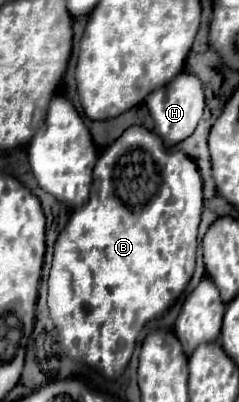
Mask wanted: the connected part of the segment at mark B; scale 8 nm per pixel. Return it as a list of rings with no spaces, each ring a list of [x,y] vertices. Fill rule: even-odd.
[[[132,126],[128,128],[112,146],[108,146],[102,156],[98,158],[98,164],[94,168],[94,184],[90,190],[90,200],[82,208],[76,208],[62,230],[62,234],[56,240],[54,246],[54,260],[50,268],[50,278],[48,278],[48,308],[50,308],[50,318],[56,326],[56,334],[60,340],[62,350],[66,352],[68,358],[82,360],[84,364],[100,370],[108,380],[116,380],[122,376],[124,368],[128,366],[132,352],[136,348],[136,340],[144,326],[150,320],[156,320],[164,316],[172,304],[178,300],[178,296],[186,290],[192,274],[194,274],[194,262],[196,262],[196,238],[198,238],[198,224],[202,214],[202,178],[198,176],[198,168],[194,168],[194,162],[178,150],[168,150],[164,148],[160,136],[152,134],[150,130],[142,126]]]

